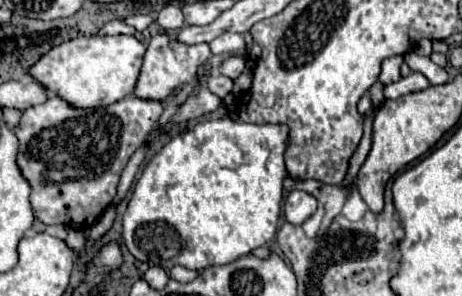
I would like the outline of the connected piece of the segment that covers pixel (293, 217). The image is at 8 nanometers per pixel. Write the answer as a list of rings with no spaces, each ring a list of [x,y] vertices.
[[[291,191],[285,201],[285,217],[289,223],[301,225],[317,209],[317,199],[305,191]]]

